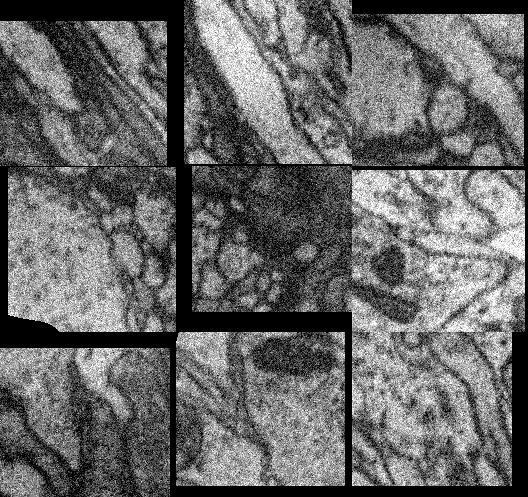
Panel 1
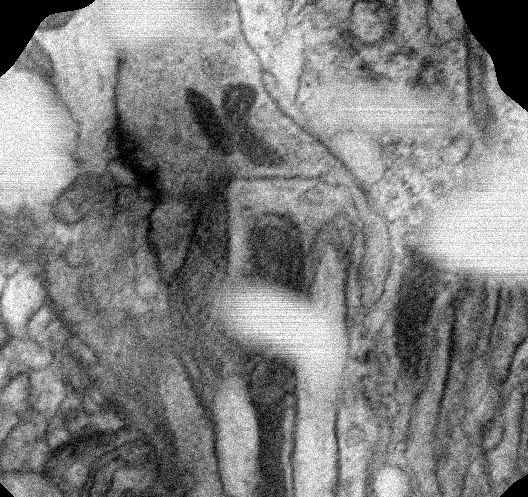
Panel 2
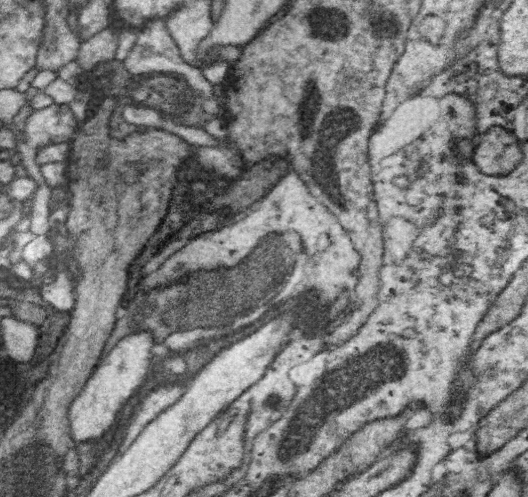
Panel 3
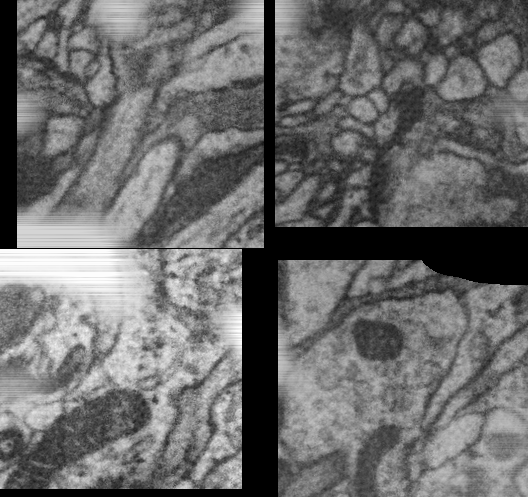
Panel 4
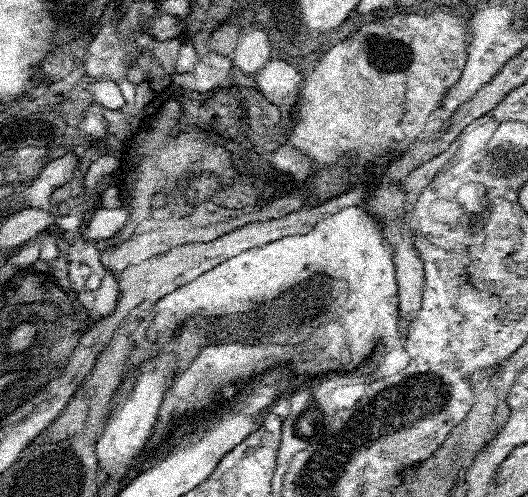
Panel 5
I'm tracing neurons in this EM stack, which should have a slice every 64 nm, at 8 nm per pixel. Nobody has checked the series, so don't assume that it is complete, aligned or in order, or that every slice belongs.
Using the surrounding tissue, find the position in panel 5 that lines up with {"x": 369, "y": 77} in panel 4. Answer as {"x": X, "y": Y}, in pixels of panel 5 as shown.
{"x": 117, "y": 64}

